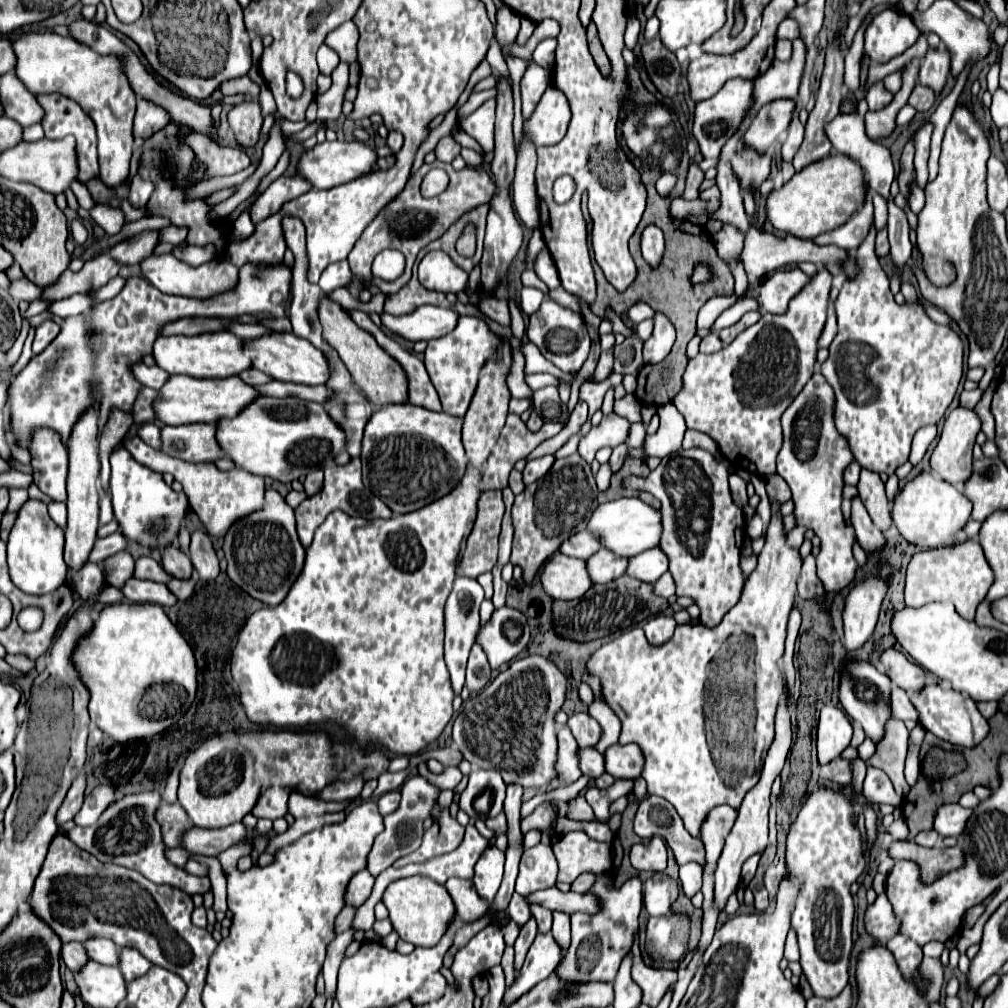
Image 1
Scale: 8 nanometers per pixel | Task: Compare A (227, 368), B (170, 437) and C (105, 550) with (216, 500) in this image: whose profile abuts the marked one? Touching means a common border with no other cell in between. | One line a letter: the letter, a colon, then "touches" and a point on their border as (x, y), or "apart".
A: apart
B: touches (184, 459)
C: apart

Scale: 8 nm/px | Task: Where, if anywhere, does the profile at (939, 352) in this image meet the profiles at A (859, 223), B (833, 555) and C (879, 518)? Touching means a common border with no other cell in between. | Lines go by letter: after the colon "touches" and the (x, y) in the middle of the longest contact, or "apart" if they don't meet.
A: touches (864, 239)
B: touches (834, 414)
C: touches (871, 469)

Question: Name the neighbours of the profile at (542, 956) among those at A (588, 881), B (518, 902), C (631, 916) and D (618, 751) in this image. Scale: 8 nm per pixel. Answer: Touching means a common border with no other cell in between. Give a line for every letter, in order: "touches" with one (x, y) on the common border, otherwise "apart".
A: apart
B: apart
C: touches (558, 964)
D: apart

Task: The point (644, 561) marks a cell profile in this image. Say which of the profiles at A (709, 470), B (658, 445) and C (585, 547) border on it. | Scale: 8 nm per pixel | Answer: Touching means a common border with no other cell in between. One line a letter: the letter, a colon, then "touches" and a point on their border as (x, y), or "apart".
A: touches (666, 556)
B: apart
C: apart

